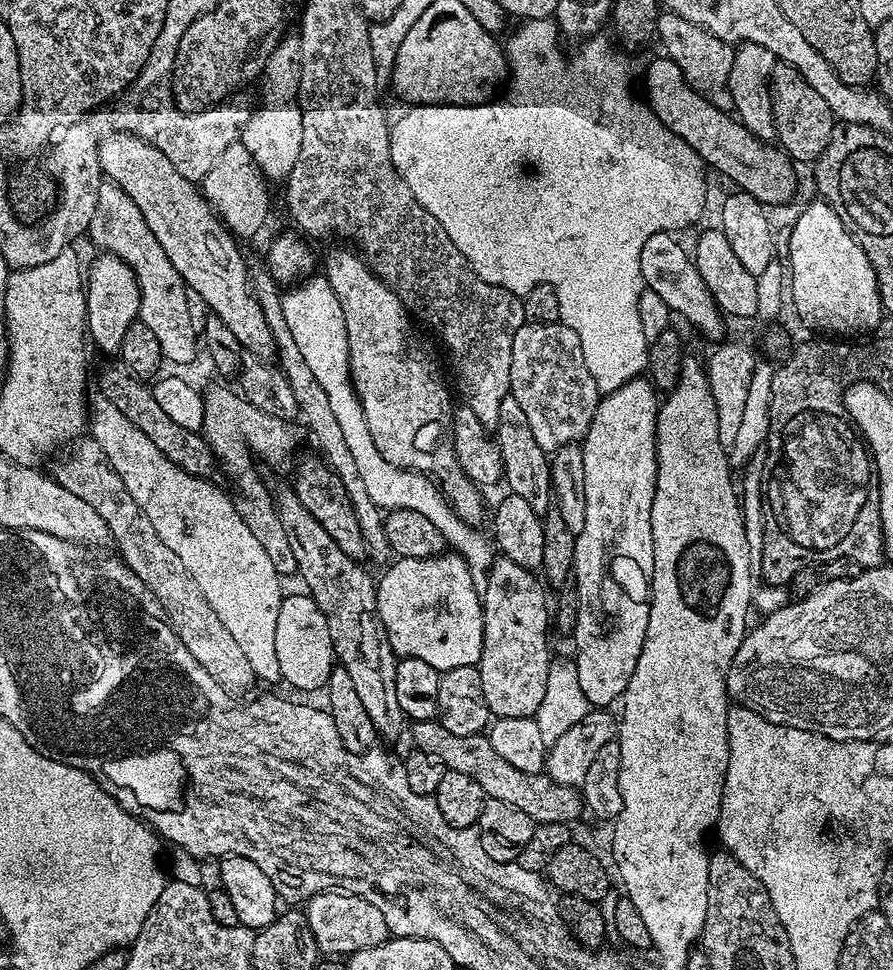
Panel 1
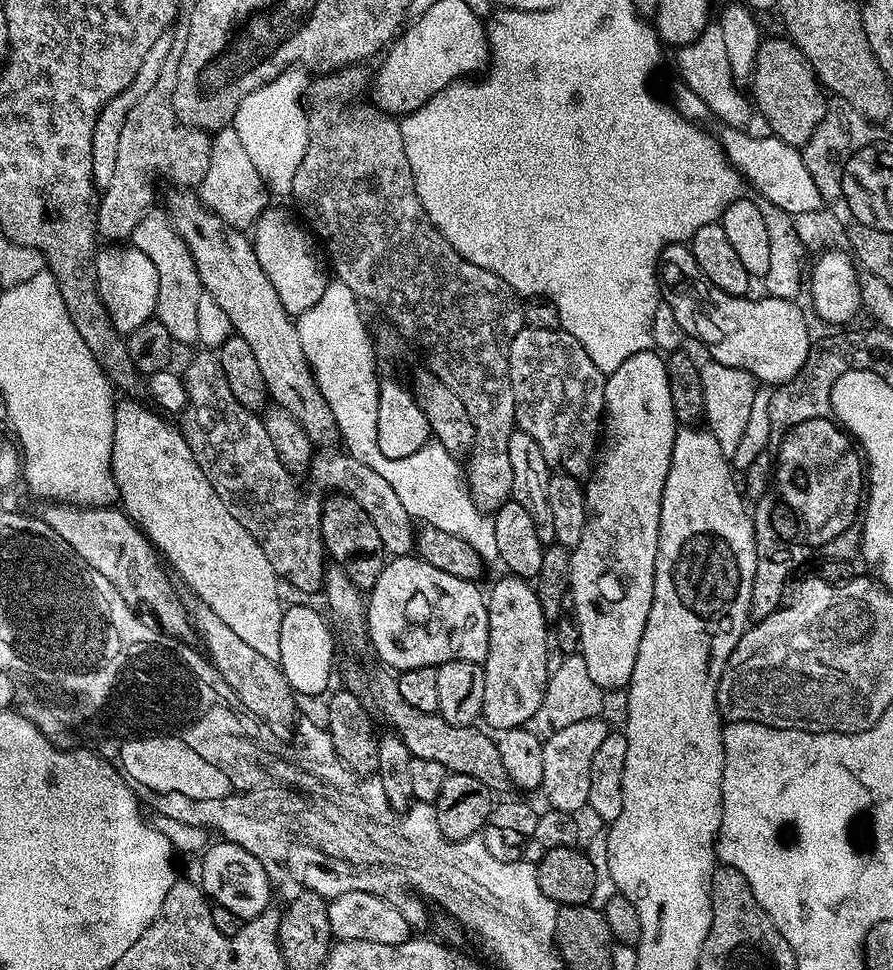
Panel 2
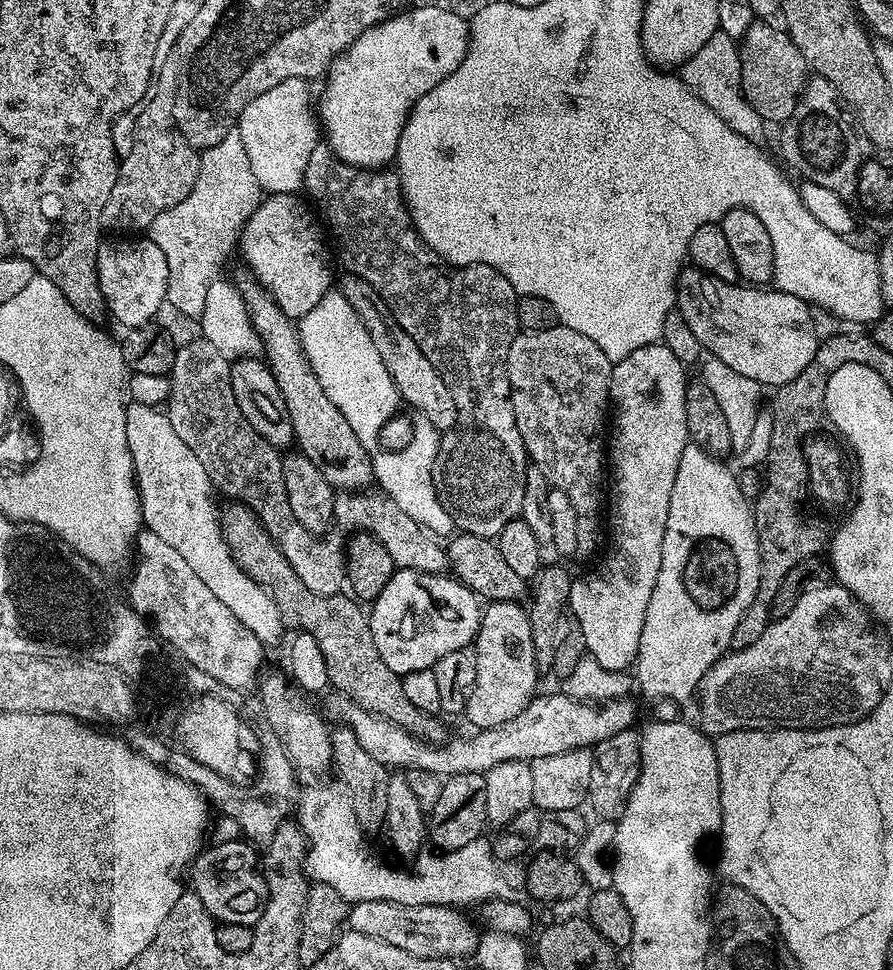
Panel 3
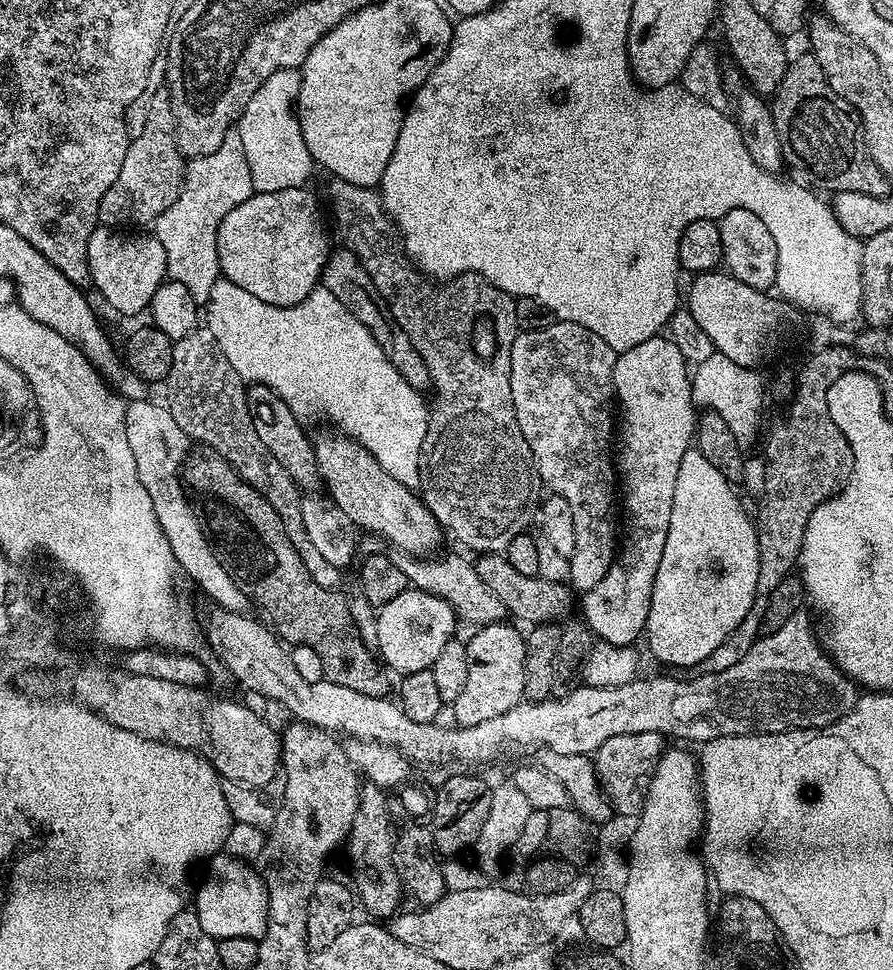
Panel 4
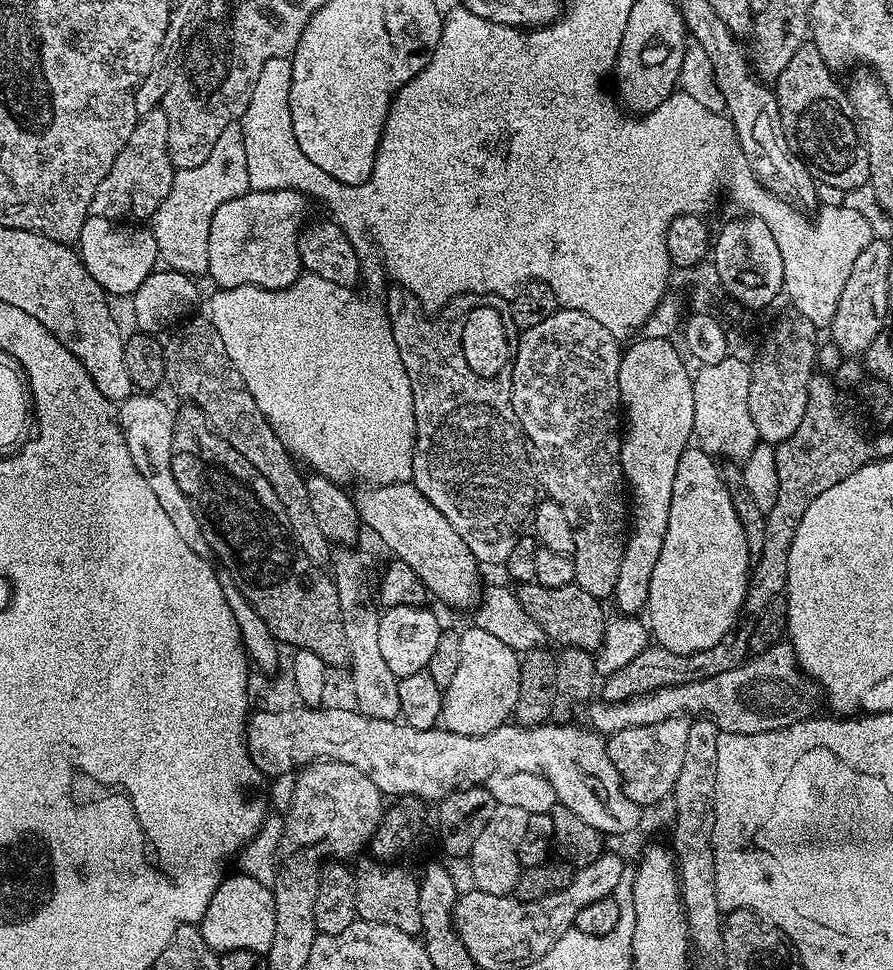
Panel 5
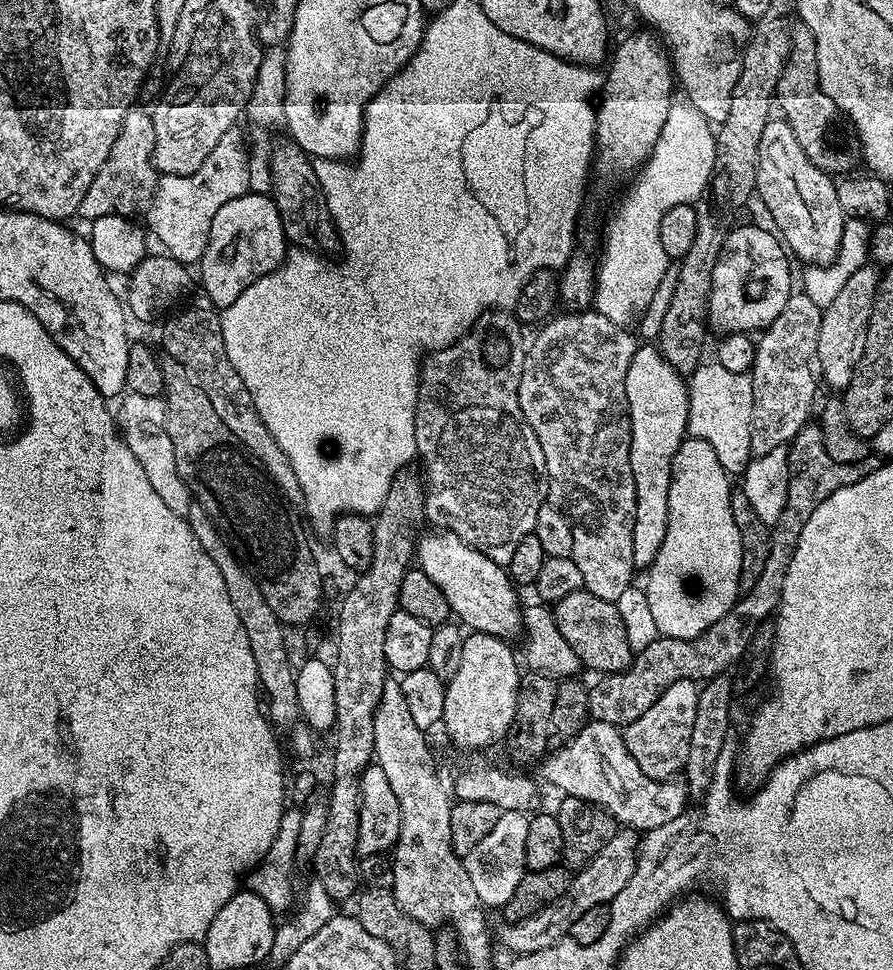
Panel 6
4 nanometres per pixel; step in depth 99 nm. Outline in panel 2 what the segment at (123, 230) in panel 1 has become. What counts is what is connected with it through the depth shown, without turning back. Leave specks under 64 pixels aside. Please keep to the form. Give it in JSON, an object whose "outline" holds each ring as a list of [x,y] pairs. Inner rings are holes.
{"outline":[[[150,210],[144,215],[142,222],[138,222],[138,226],[132,231],[130,244],[146,254],[157,267],[158,298],[155,319],[160,320],[166,330],[170,330],[177,345],[195,345],[198,341],[198,298],[202,294],[198,270],[194,266],[190,250],[176,232],[167,211],[156,211]]]}

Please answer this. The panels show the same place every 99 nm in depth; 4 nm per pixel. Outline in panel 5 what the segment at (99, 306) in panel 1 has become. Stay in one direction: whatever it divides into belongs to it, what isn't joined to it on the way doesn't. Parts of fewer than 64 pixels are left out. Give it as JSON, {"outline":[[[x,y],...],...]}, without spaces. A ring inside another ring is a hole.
{"outline":[[[89,215],[76,243],[87,272],[109,295],[131,296],[159,263],[157,240],[151,229]]]}

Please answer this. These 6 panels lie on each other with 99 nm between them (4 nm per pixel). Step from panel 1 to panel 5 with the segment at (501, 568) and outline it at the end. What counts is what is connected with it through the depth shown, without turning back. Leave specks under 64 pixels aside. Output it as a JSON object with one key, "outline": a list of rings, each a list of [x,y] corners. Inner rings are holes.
{"outline":[[[469,626],[460,632],[462,642],[462,659],[450,686],[444,689],[444,715],[443,727],[454,734],[477,736],[490,734],[490,730],[498,730],[498,726],[509,723],[510,717],[515,713],[518,702],[518,682],[520,681],[521,657],[512,648],[505,648],[504,643],[494,638],[494,634],[486,634],[486,630]]]}

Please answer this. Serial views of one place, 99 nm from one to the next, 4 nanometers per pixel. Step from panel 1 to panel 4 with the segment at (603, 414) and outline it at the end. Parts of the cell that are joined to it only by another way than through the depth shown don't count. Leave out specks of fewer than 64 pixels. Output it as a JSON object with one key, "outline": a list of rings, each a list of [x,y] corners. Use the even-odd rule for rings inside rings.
{"outline":[[[664,334],[638,342],[630,350],[619,353],[614,366],[612,391],[618,401],[618,439],[614,444],[614,467],[622,481],[622,543],[619,545],[610,570],[594,590],[583,593],[583,623],[588,625],[593,637],[616,647],[635,645],[648,626],[650,598],[654,590],[654,578],[658,574],[658,562],[662,562],[662,550],[666,547],[666,534],[670,534],[670,510],[674,506],[674,486],[678,486],[678,470],[682,466],[682,454],[686,454],[694,440],[698,408],[692,398],[690,365],[682,358],[682,350]]]}

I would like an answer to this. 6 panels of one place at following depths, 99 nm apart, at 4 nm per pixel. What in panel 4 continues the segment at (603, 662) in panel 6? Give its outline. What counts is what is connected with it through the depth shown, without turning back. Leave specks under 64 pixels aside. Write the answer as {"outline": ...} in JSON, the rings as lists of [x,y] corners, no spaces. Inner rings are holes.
{"outline":[[[484,554],[475,561],[478,578],[486,582],[494,594],[498,594],[498,602],[502,602],[505,613],[509,617],[517,616],[525,620],[525,625],[535,626],[538,624],[551,624],[553,622],[564,622],[569,619],[572,612],[572,596],[574,592],[567,583],[546,582],[541,576],[527,576],[514,566],[510,566],[507,555]],[[568,616],[568,617],[567,617]]]}

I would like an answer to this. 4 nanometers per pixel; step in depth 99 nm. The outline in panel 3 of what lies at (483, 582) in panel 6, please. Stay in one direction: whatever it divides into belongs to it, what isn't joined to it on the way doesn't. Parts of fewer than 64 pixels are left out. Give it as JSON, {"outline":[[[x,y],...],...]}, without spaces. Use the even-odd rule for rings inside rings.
{"outline":[[[245,278],[244,281],[239,281],[238,287],[240,296],[248,307],[248,315],[252,317],[252,328],[260,339],[263,359],[274,374],[274,382],[278,382],[278,390],[282,390],[286,410],[290,414],[290,426],[294,426],[295,447],[306,458],[310,458],[310,462],[314,462],[318,470],[322,470],[322,478],[326,478],[333,489],[367,489],[374,480],[368,447],[358,438],[358,434],[354,434],[354,429],[350,422],[346,422],[342,410],[338,410],[338,406],[330,402],[330,394],[322,390],[322,382],[318,382],[318,374],[314,374],[304,347],[300,344],[297,325],[255,280]]]}

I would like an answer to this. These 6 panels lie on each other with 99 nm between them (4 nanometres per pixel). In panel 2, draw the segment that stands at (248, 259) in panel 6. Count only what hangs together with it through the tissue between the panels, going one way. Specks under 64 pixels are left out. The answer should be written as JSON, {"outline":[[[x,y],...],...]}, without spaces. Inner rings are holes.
{"outline":[[[265,208],[255,222],[256,236],[251,237],[251,242],[262,270],[266,270],[266,278],[270,278],[270,286],[274,286],[274,290],[278,290],[278,298],[282,298],[282,306],[289,316],[298,318],[303,312],[310,310],[310,306],[314,306],[318,298],[322,298],[322,294],[330,286],[330,276],[326,271],[321,245],[315,235],[293,216],[284,208]]]}

